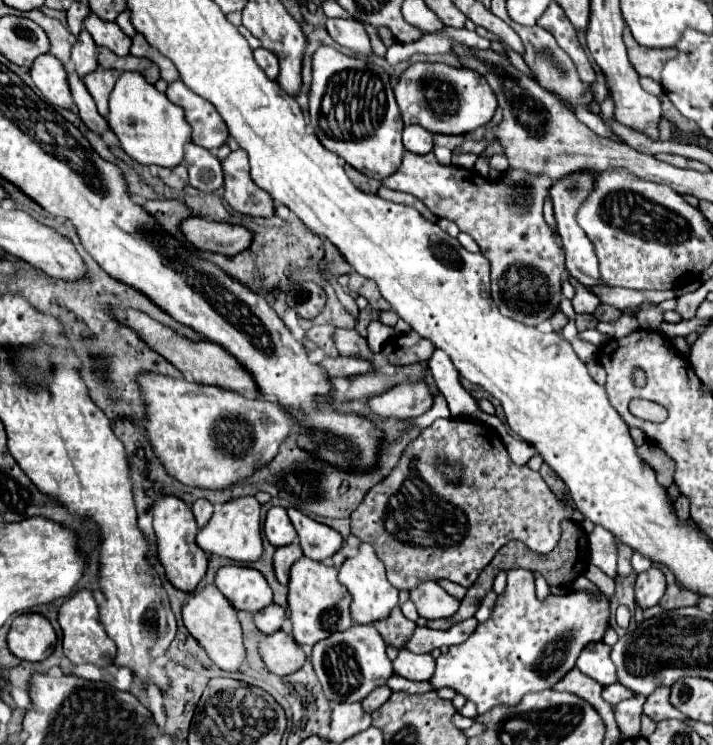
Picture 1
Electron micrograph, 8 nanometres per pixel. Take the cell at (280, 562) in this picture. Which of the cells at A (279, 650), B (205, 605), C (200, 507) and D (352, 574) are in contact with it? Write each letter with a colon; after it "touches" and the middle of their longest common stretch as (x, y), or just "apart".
A: apart
B: apart
C: apart
D: apart

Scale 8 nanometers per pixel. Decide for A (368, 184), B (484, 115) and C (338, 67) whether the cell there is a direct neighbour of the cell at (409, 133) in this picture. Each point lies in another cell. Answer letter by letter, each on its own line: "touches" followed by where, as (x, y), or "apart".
A: apart
B: touches (420, 125)
C: touches (401, 138)

